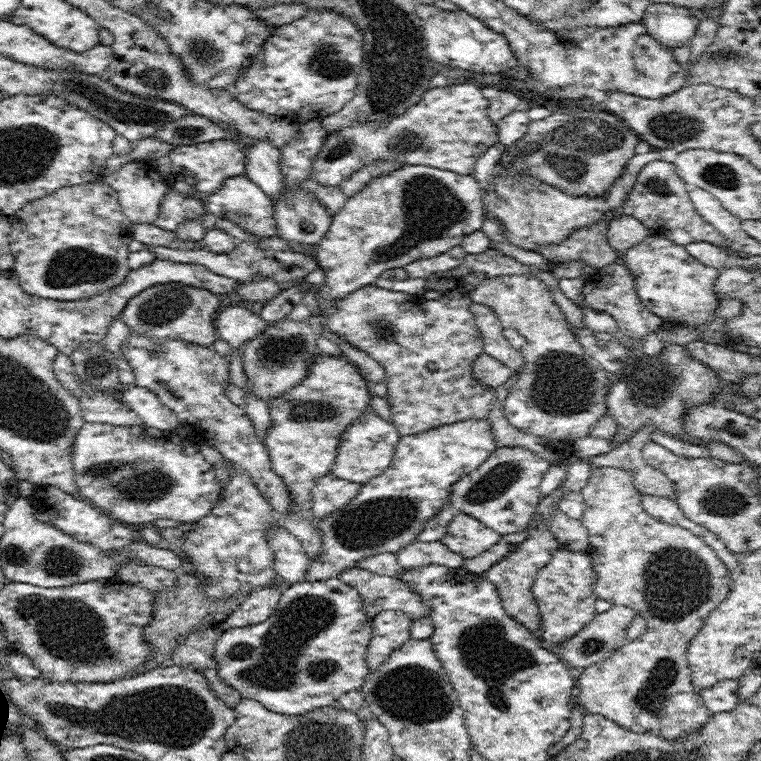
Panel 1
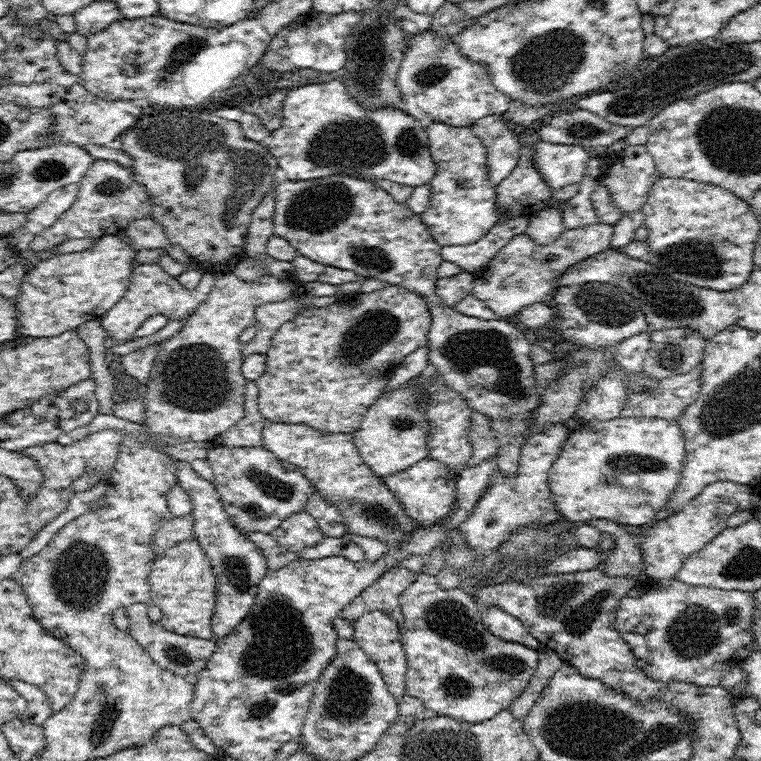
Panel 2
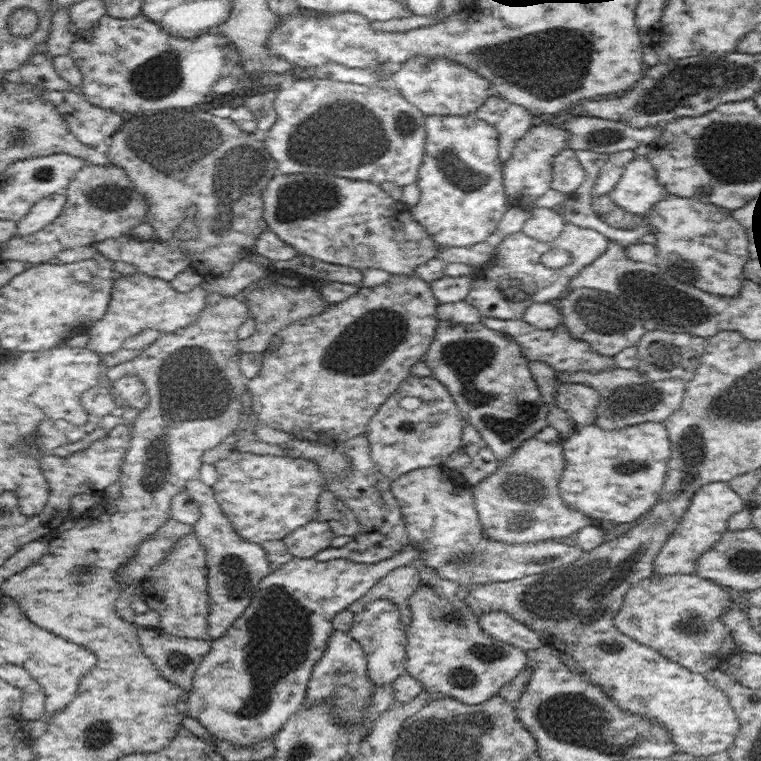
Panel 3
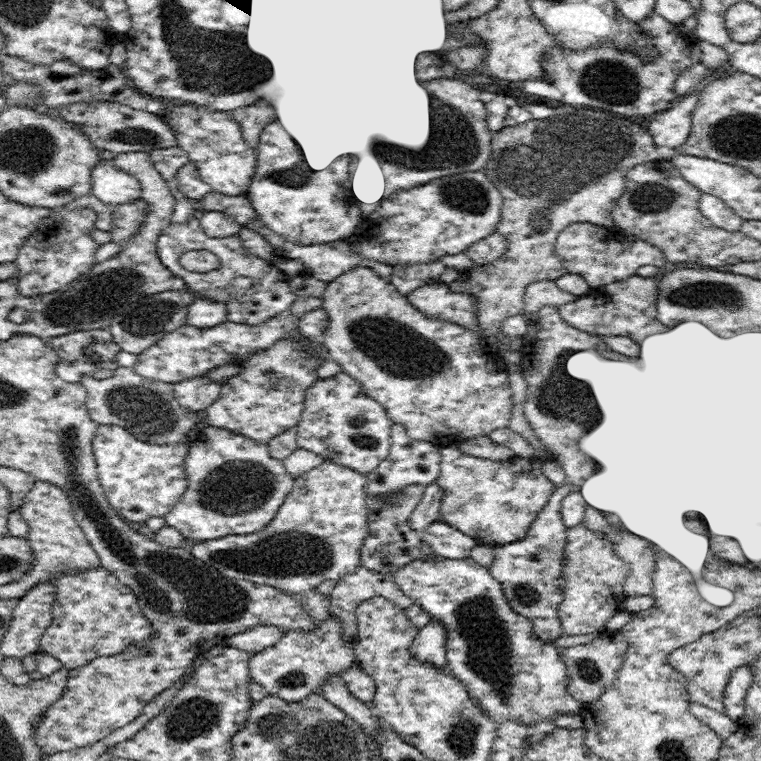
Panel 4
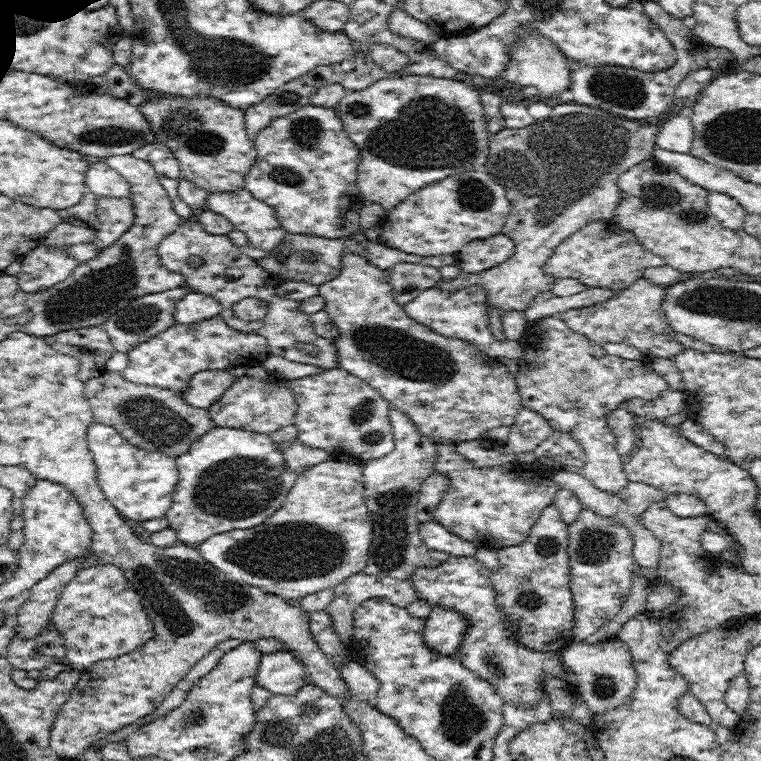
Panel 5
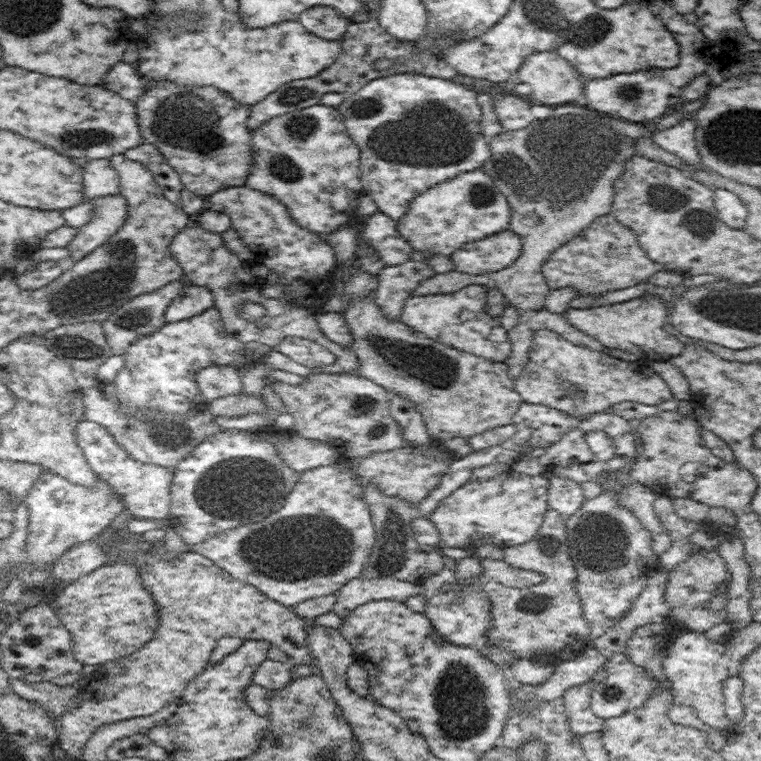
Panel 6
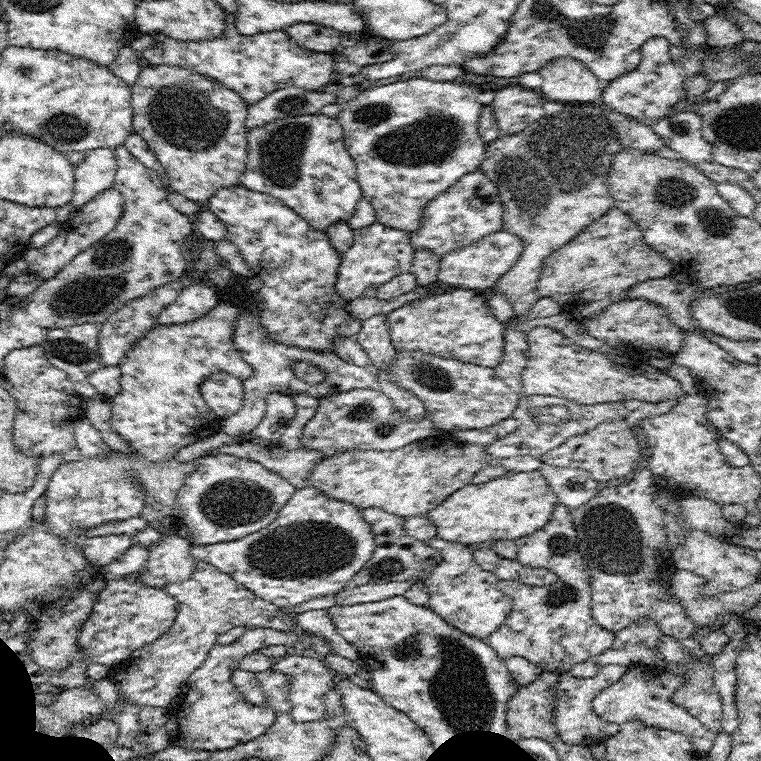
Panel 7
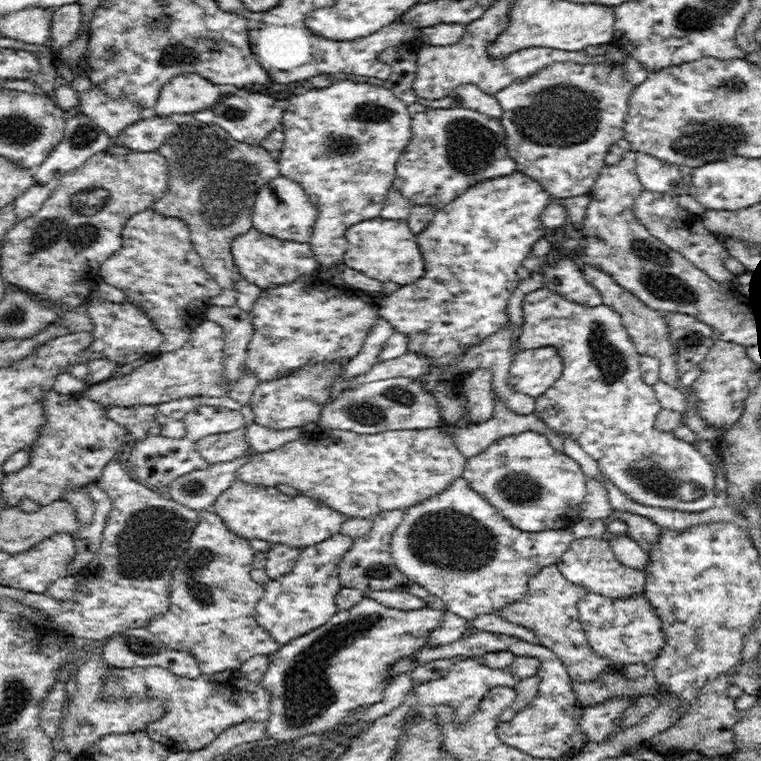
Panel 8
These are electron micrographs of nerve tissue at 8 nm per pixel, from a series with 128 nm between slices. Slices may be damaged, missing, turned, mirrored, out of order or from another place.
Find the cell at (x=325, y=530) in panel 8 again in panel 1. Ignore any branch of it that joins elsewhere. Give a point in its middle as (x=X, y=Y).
(x=505, y=494)

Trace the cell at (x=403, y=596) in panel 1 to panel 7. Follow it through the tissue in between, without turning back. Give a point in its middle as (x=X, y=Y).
(x=358, y=595)

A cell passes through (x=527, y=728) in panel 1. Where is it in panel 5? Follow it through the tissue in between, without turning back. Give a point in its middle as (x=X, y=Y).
(x=492, y=649)

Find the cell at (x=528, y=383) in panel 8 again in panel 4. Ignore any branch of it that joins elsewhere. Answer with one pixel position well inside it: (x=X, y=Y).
(x=195, y=395)

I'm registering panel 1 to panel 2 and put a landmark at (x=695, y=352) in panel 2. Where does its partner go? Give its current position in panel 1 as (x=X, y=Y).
(x=73, y=356)

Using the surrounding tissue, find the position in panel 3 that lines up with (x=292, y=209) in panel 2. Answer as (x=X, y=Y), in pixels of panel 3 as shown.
(x=288, y=204)

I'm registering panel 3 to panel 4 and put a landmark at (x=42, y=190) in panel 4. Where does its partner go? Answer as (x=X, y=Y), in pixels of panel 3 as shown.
(x=718, y=190)

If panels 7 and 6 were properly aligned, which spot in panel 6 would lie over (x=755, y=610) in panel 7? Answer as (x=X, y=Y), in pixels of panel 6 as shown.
(x=754, y=609)

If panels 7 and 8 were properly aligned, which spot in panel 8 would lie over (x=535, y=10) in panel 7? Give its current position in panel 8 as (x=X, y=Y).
(x=230, y=20)

